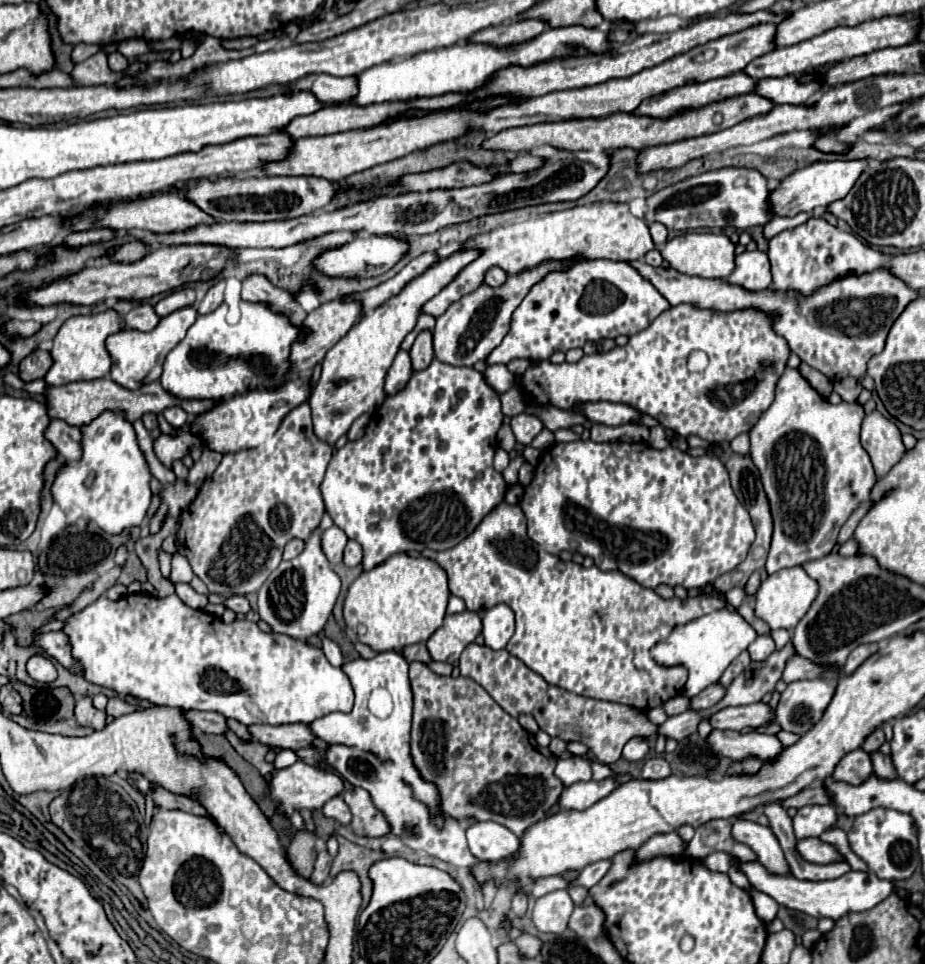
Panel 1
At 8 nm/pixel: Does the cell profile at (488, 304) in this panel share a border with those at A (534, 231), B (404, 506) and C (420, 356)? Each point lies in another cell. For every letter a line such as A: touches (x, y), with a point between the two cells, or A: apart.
A: touches (537, 266)
B: touches (452, 365)
C: touches (432, 344)

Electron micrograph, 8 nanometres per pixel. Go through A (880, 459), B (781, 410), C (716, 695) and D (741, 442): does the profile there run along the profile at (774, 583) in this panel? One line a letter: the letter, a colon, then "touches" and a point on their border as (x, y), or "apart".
A: apart
B: touches (783, 568)
C: apart
D: apart

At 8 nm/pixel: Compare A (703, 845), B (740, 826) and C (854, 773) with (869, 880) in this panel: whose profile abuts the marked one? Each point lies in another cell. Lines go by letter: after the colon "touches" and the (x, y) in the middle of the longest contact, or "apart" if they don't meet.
A: touches (745, 862)
B: touches (769, 871)
C: apart

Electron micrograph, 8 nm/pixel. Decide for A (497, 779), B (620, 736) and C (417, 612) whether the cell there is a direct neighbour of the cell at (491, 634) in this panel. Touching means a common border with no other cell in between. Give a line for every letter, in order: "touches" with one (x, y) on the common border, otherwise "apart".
A: apart
B: touches (493, 648)
C: apart

